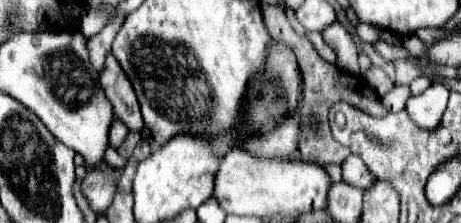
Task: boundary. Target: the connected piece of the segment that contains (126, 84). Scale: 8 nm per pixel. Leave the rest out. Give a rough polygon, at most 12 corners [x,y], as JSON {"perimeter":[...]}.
{"perimeter":[[109,52],[101,88],[113,114],[129,130],[141,130],[137,96]]}

